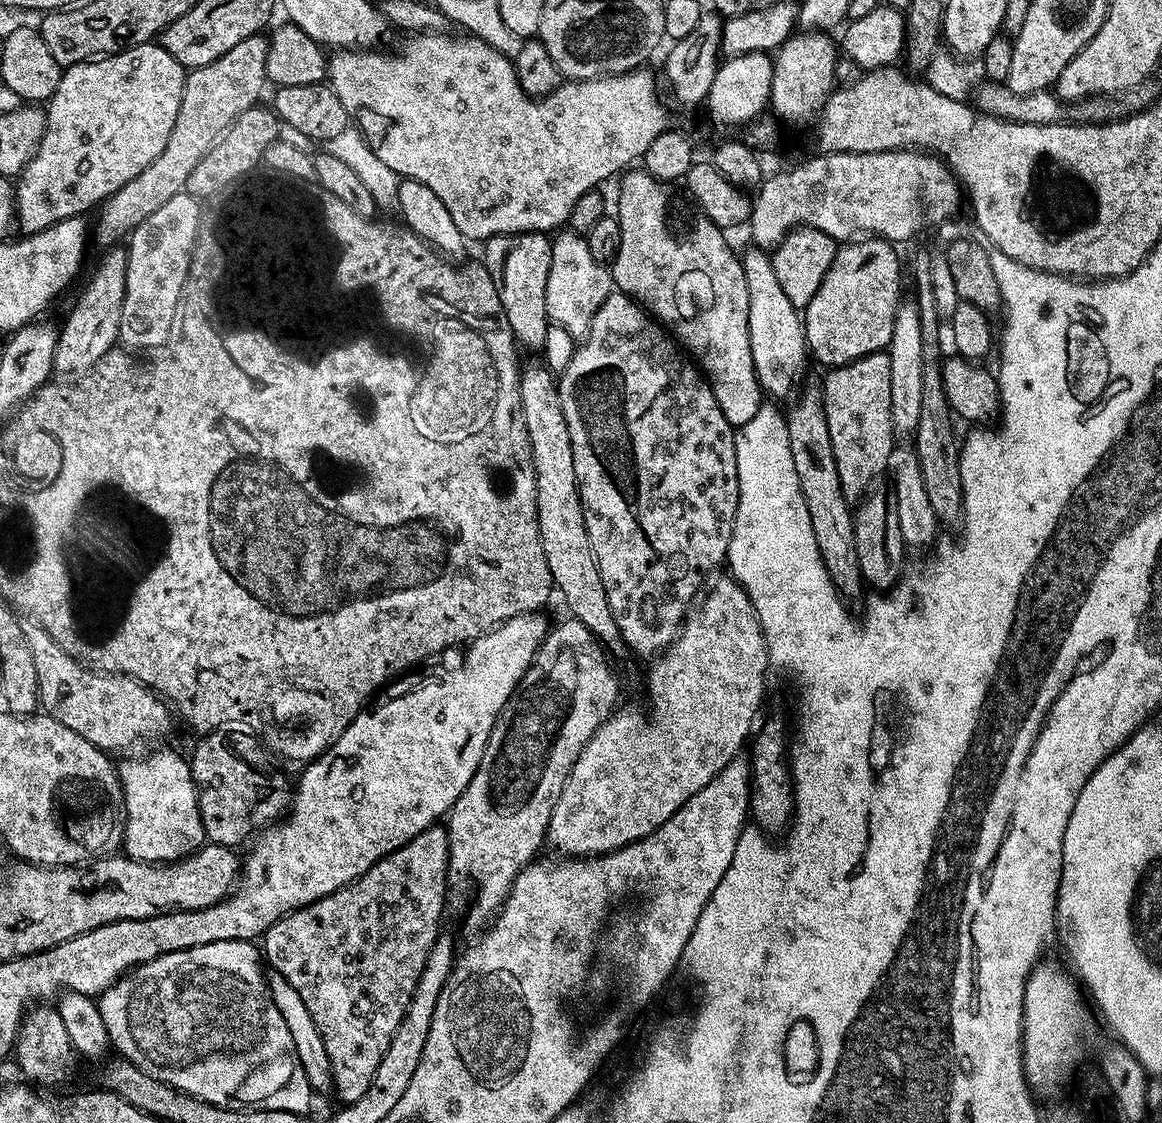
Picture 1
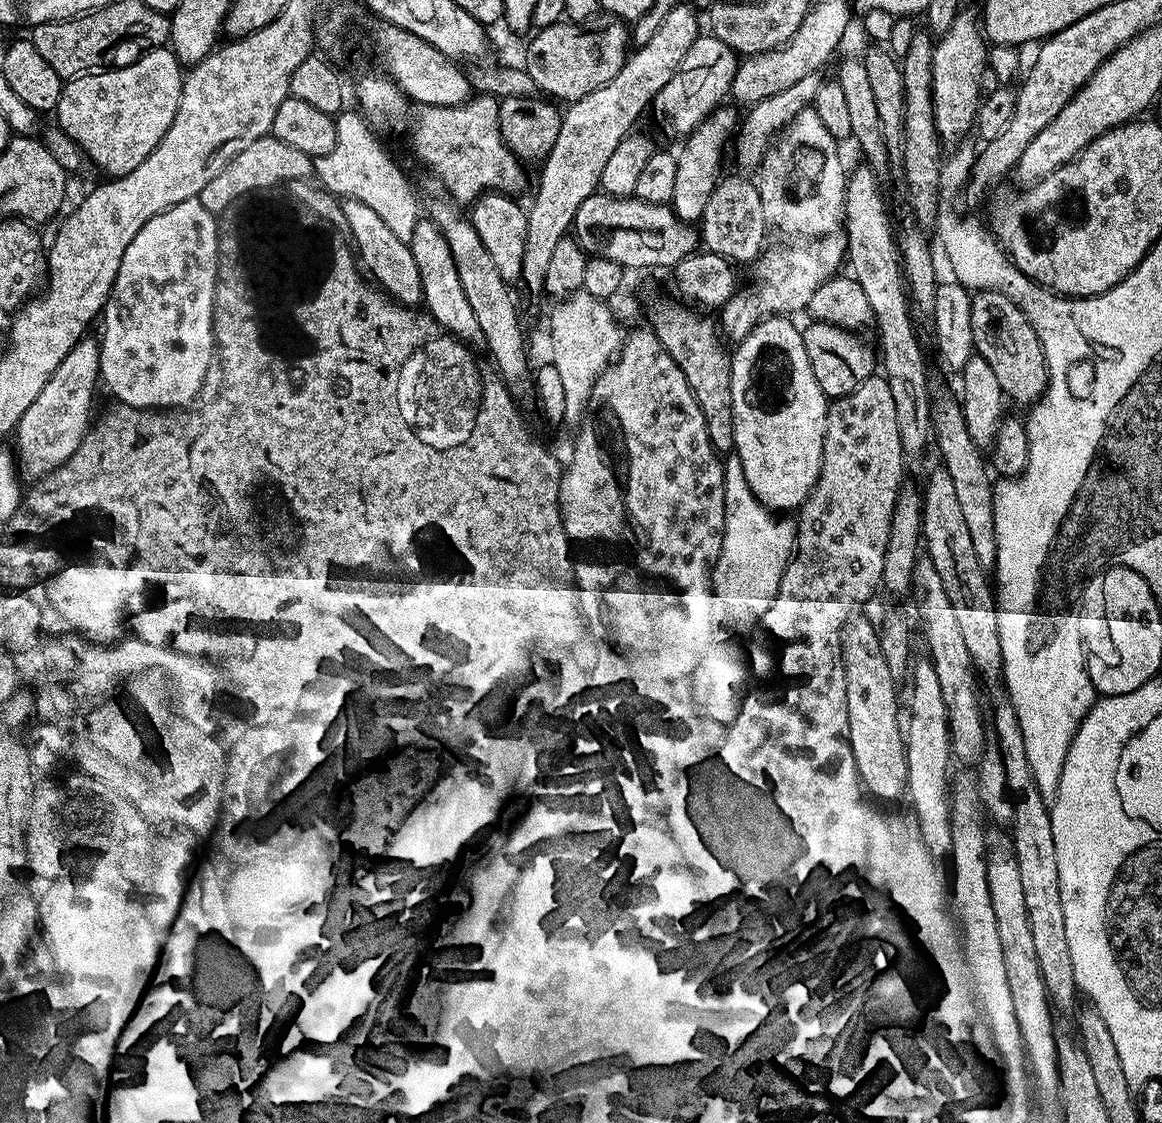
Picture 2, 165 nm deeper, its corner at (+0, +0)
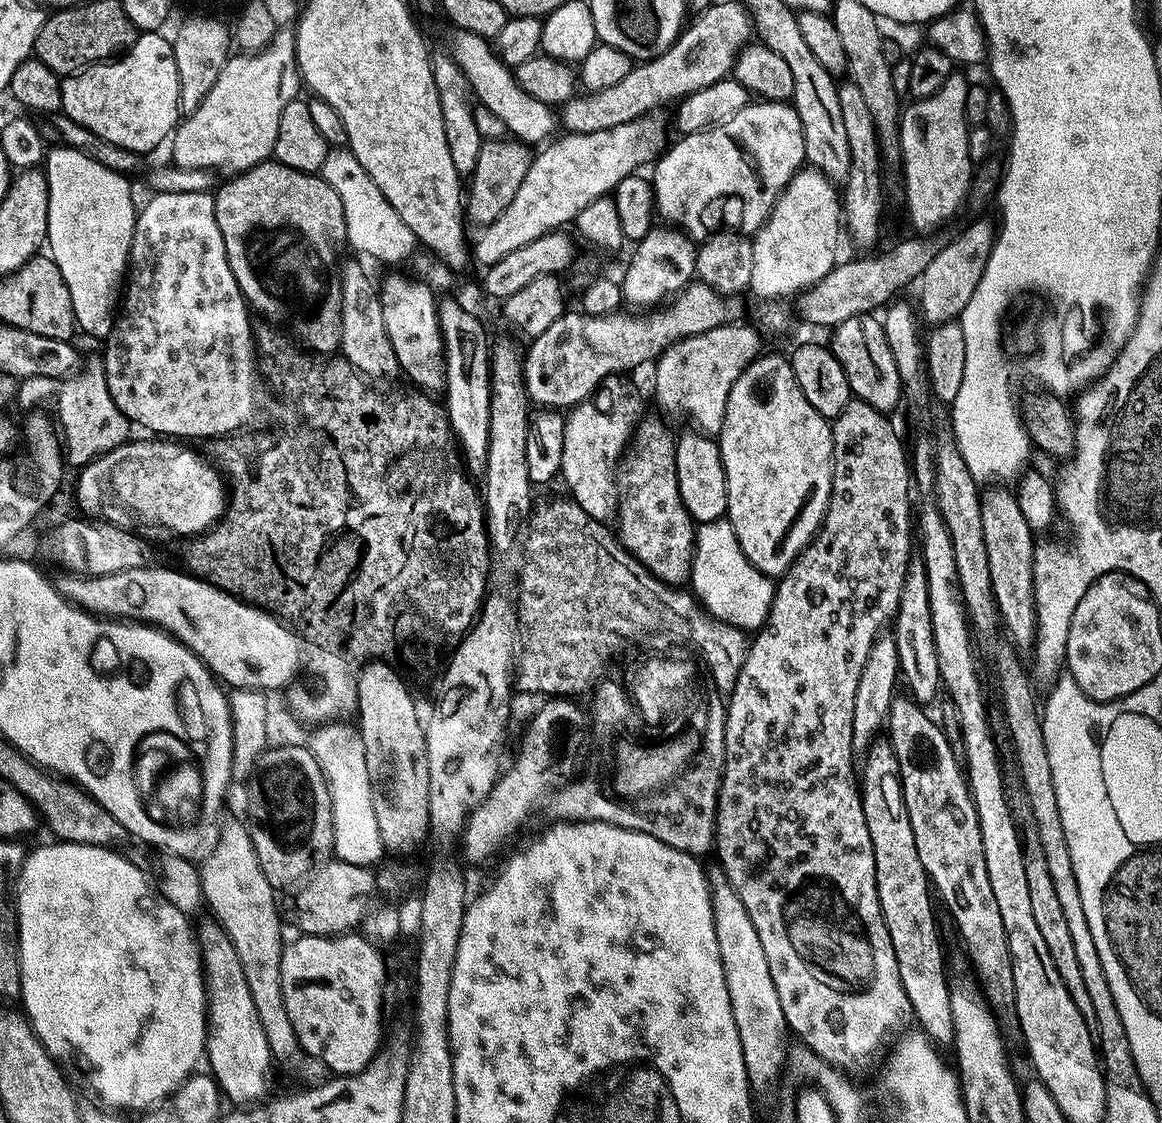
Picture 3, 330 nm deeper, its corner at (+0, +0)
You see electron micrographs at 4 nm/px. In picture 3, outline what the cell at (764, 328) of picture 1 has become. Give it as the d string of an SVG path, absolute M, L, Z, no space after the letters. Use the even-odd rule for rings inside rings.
M761 354L734 382L726 402L726 418L718 437L728 483L726 519L732 523L742 554L763 576L779 578L816 538L832 493L832 425L802 394L787 359Z

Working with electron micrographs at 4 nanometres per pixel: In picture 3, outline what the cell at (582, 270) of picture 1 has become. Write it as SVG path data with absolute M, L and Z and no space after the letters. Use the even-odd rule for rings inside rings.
M589 398L577 404L564 416L564 433L562 434L562 466L559 479L568 487L567 495L572 503L582 506L592 520L608 522L615 517L618 503L616 477L618 465L624 455L620 440L624 440L624 428L616 428L608 436L608 412L602 409L611 408L613 401L608 398L594 402Z

